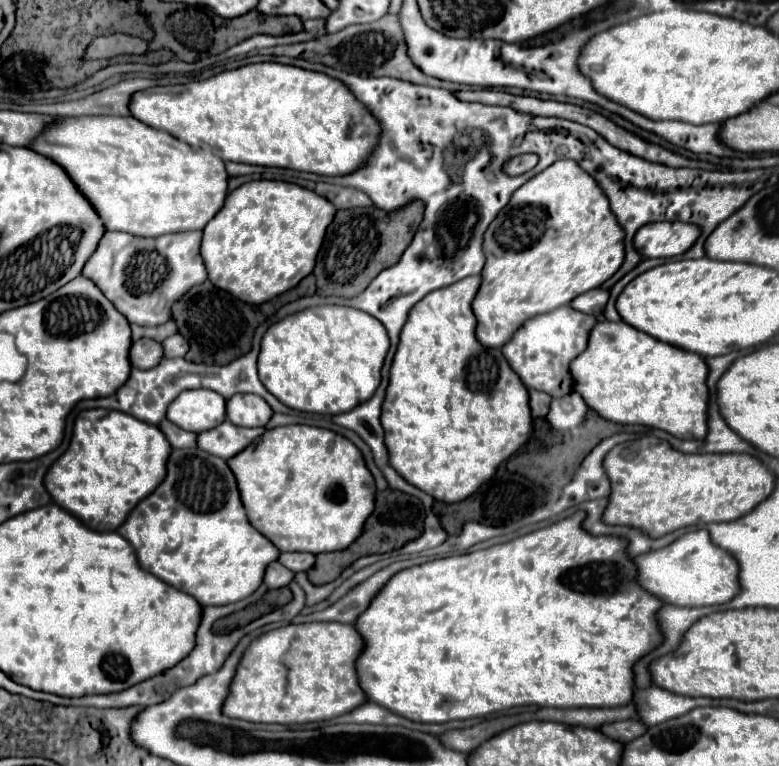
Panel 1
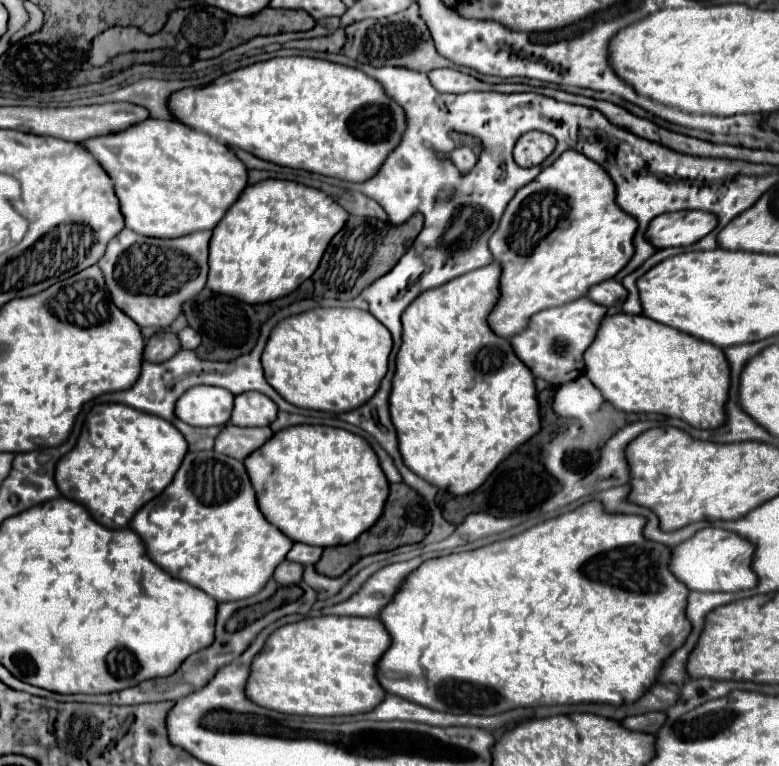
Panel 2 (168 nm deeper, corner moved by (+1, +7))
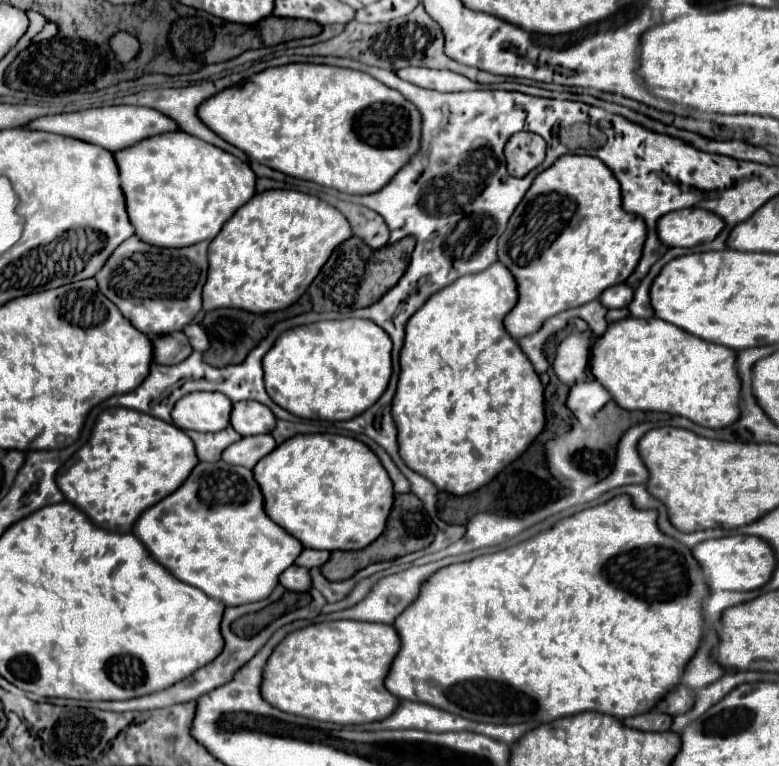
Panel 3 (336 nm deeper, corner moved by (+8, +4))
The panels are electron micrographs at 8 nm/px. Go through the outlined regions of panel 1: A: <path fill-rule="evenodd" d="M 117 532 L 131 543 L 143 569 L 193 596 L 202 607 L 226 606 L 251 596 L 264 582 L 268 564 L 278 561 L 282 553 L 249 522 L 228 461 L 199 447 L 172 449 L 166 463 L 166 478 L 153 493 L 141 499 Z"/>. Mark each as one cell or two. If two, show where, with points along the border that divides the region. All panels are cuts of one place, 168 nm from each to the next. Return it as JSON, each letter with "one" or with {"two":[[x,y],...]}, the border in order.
{"A":"one"}

